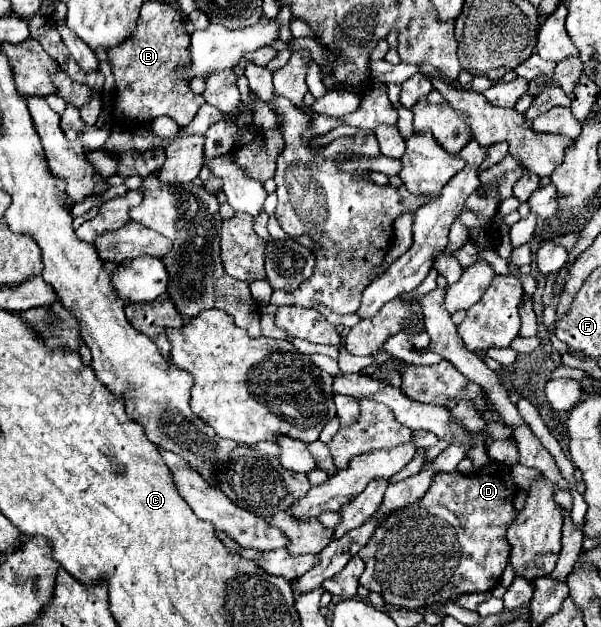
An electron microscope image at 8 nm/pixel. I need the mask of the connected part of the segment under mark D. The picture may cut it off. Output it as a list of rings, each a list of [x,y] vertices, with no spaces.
[[[498,461],[488,463],[484,469],[474,473],[438,473],[432,477],[426,495],[404,509],[390,513],[374,531],[368,545],[358,553],[366,565],[360,577],[360,585],[380,593],[386,603],[412,611],[426,611],[434,603],[446,603],[458,599],[464,593],[486,593],[492,591],[502,577],[504,567],[510,559],[510,545],[506,529],[516,517],[514,497],[518,493],[512,481],[510,467]]]

